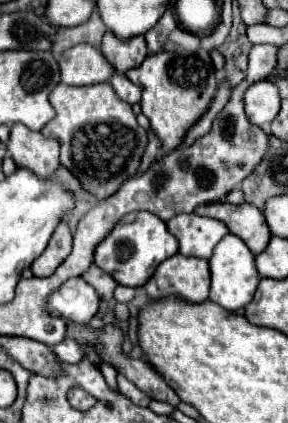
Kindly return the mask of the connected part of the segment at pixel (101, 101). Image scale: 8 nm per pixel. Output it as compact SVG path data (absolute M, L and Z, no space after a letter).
M110 82L80 88L58 84L48 100L56 116L42 128L42 134L60 142L62 166L72 170L96 198L112 196L124 180L136 174L148 142L146 130L136 122L132 106L116 96Z

